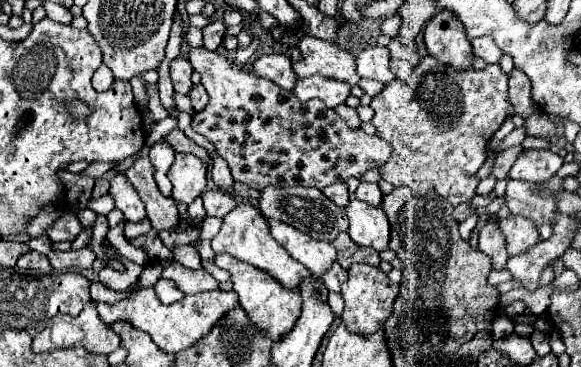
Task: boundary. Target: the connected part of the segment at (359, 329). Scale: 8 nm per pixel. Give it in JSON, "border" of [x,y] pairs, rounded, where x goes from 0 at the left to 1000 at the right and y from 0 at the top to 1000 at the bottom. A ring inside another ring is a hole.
{"border":[[[606,722],[599,733],[599,766],[589,777],[589,809],[592,809],[592,853],[589,853],[589,880],[599,891],[602,907],[633,918],[647,907],[657,880],[671,864],[675,853],[675,826],[685,804],[685,777],[675,777],[651,728],[640,722]]]}

